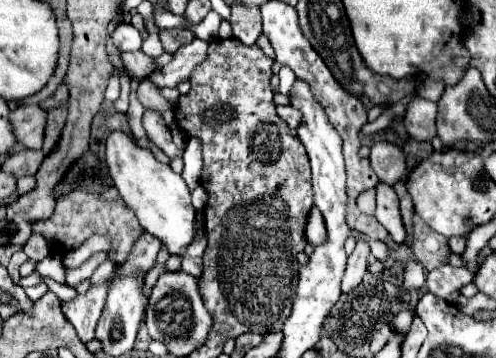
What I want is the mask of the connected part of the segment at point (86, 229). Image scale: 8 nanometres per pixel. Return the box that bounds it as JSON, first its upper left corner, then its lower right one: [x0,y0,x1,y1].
[33,151,143,265]

